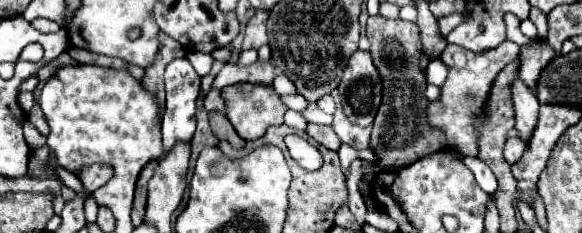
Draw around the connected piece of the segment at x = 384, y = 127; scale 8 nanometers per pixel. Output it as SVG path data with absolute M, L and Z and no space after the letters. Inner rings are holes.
M369 16L367 20L367 38L371 42L373 62L383 78L383 102L375 116L371 148L381 156L377 166L385 172L399 170L415 160L447 148L447 142L439 130L427 126L427 98L425 98L425 72L419 68L419 30L415 22L389 20L383 16Z

